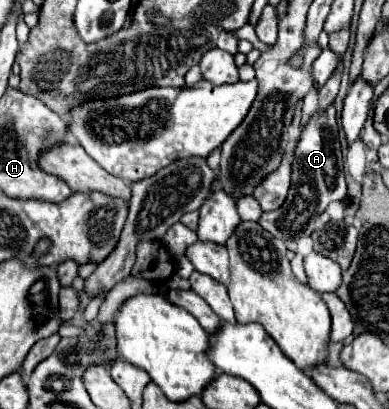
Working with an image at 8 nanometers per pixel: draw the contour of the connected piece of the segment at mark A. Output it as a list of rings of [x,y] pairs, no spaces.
[[[330,105],[324,111],[318,109],[300,133],[294,163],[292,163],[292,185],[284,205],[276,211],[262,213],[258,225],[282,241],[312,235],[314,221],[328,207],[328,203],[342,201],[346,197],[346,181],[344,181],[342,167],[344,161],[342,161],[340,141],[338,141],[336,107]]]

